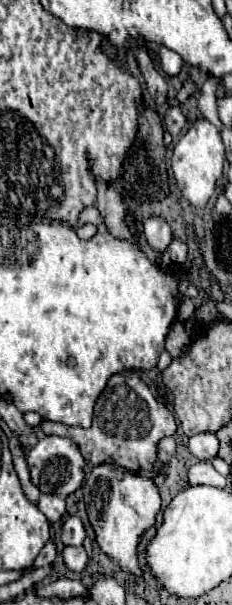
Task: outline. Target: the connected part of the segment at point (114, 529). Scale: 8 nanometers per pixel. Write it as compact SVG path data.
M102 464L92 468L82 490L86 512L96 532L96 542L100 550L110 560L114 560L122 572L142 576L142 568L138 562L138 542L144 532L154 526L160 512L160 496L156 492L152 476L134 476L112 464Z

